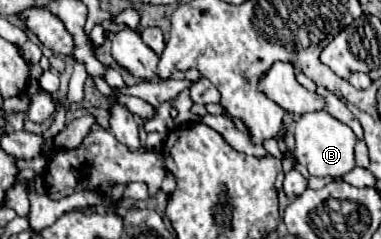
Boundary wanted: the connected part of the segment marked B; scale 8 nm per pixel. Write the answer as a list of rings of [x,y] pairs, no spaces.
[[[310,112],[296,120],[294,126],[296,136],[296,160],[308,168],[312,176],[330,176],[330,178],[342,178],[350,170],[356,168],[354,162],[354,146],[358,142],[356,134],[350,130],[350,126],[342,124],[340,120],[332,118],[328,112]]]

